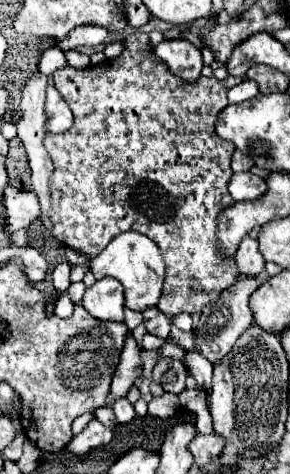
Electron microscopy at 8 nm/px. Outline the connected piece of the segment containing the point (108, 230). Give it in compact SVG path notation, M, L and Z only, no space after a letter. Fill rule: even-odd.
M134 32L126 40L126 50L120 58L84 70L62 68L52 78L56 90L74 114L74 126L68 132L44 138L44 146L54 162L50 180L52 212L48 214L54 222L54 238L94 258L124 230L146 234L158 244L166 262L164 296L160 296L156 306L166 316L202 312L202 308L214 302L222 290L230 288L238 276L236 260L218 254L218 216L222 208L234 204L228 192L234 144L216 136L214 122L218 112L228 104L226 92L240 84L242 78L228 76L226 80L216 80L214 76L200 76L194 84L178 80L178 76L152 56L144 32Z

